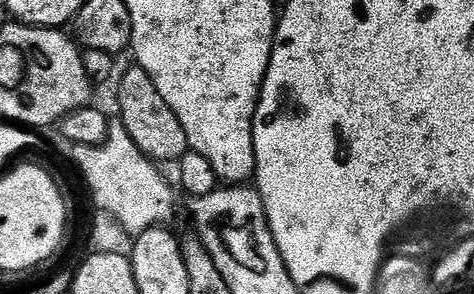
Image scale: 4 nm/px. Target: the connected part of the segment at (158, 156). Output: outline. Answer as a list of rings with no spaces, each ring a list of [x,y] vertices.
[[[136,64],[130,65],[130,69],[119,82],[115,99],[120,103],[119,117],[127,134],[131,135],[131,140],[139,146],[140,152],[154,163],[176,163],[190,149],[183,126],[175,117],[174,111],[167,106],[167,102],[163,101],[163,96],[159,94],[150,75],[141,67]]]

